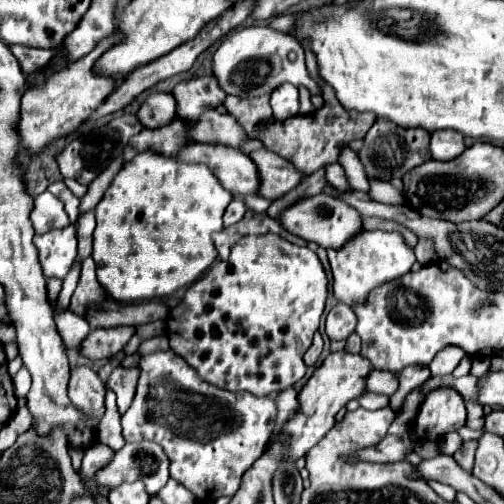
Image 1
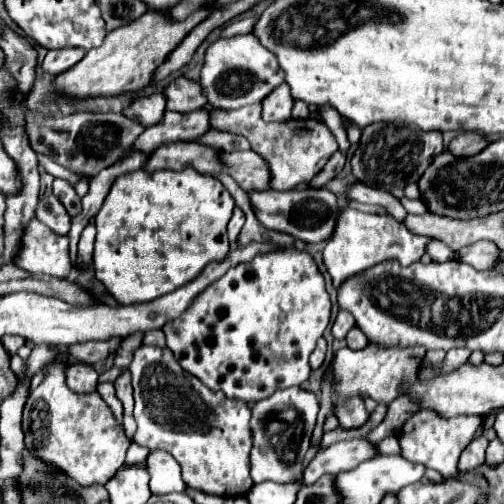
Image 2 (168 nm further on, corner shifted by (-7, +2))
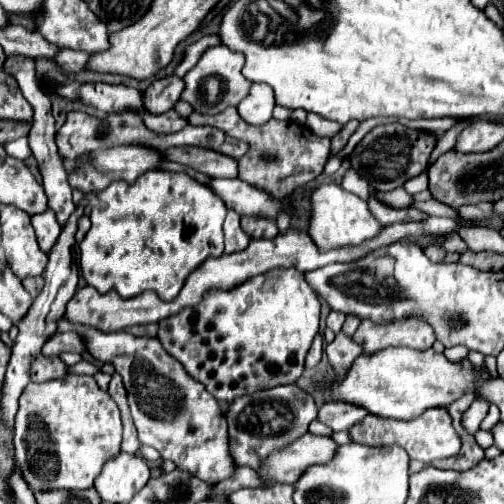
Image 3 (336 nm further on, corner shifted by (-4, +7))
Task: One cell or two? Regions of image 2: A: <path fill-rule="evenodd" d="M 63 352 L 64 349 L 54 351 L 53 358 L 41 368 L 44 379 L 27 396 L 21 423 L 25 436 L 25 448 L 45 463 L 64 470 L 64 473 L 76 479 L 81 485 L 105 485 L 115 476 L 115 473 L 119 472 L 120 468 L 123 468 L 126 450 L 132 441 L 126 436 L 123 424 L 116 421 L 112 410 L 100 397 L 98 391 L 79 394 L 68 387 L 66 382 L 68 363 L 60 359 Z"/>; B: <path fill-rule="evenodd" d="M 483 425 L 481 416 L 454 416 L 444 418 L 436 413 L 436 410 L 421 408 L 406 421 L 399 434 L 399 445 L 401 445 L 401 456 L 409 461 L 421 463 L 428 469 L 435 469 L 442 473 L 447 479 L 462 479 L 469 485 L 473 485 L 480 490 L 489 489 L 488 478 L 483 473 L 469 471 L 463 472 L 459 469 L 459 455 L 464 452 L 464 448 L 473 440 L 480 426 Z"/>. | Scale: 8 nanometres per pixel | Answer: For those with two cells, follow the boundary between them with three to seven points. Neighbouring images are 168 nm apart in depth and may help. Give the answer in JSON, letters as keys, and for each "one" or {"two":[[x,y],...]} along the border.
{"A":"one","B":"one"}

